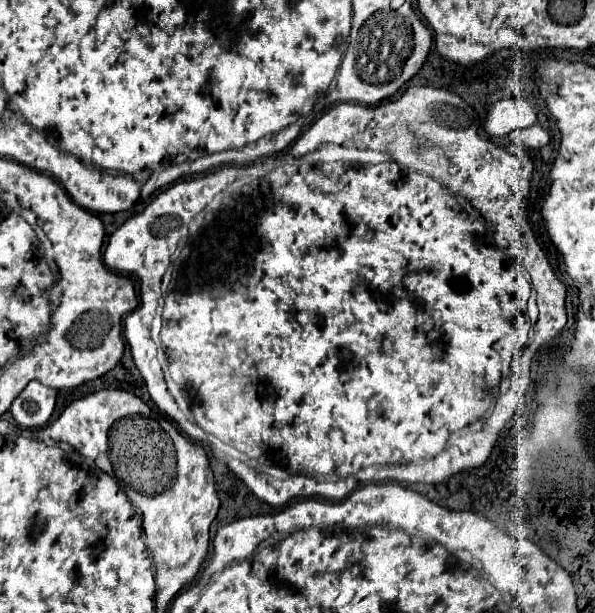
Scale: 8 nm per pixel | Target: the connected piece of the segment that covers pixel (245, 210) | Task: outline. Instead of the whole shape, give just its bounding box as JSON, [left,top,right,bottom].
[104,85,566,507]

